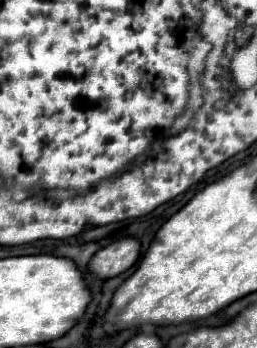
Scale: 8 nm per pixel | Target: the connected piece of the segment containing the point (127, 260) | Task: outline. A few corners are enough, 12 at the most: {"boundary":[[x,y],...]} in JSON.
{"boundary":[[115,240],[93,254],[89,274],[115,278],[137,262],[141,244]]}

